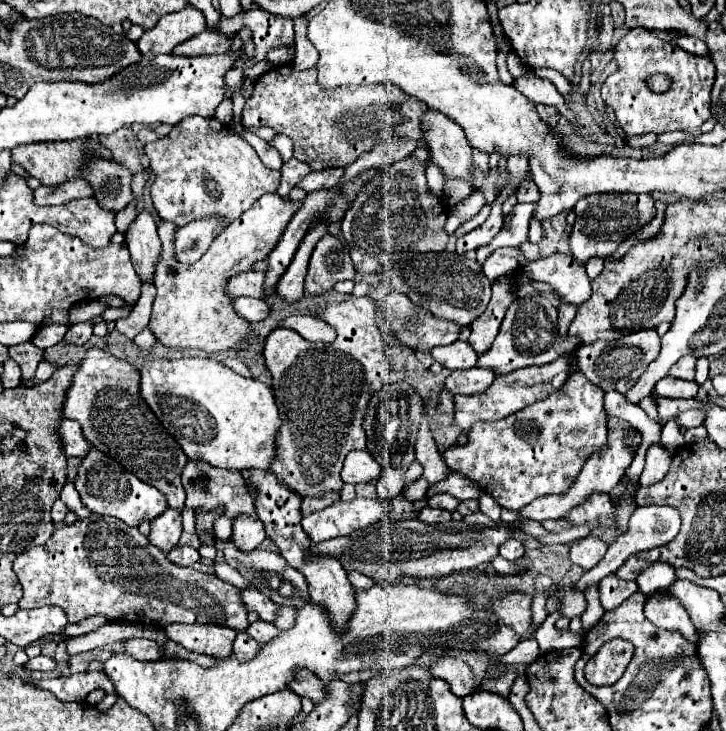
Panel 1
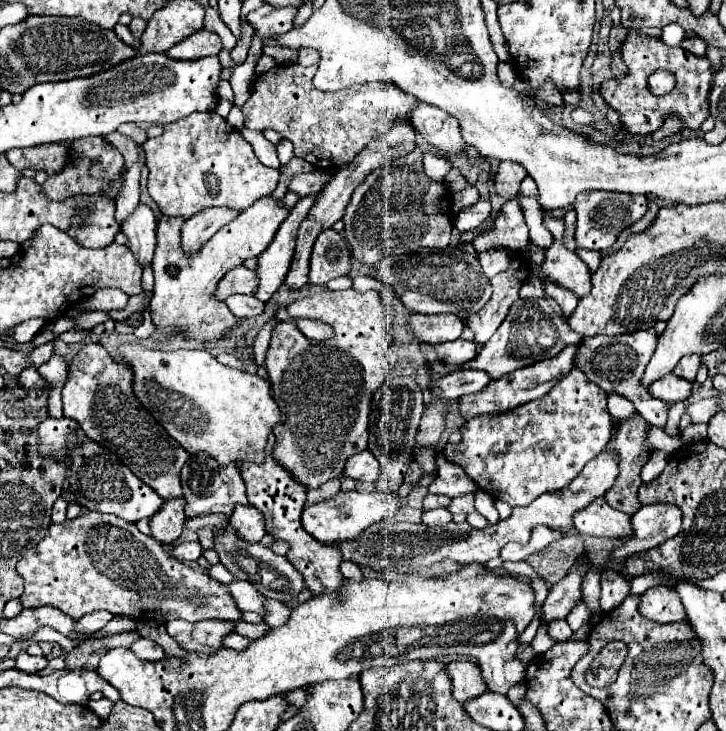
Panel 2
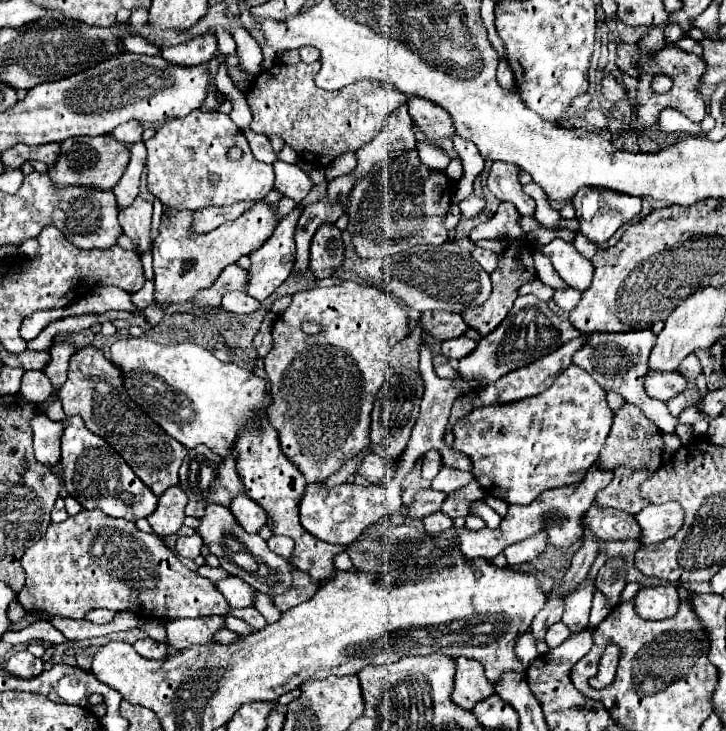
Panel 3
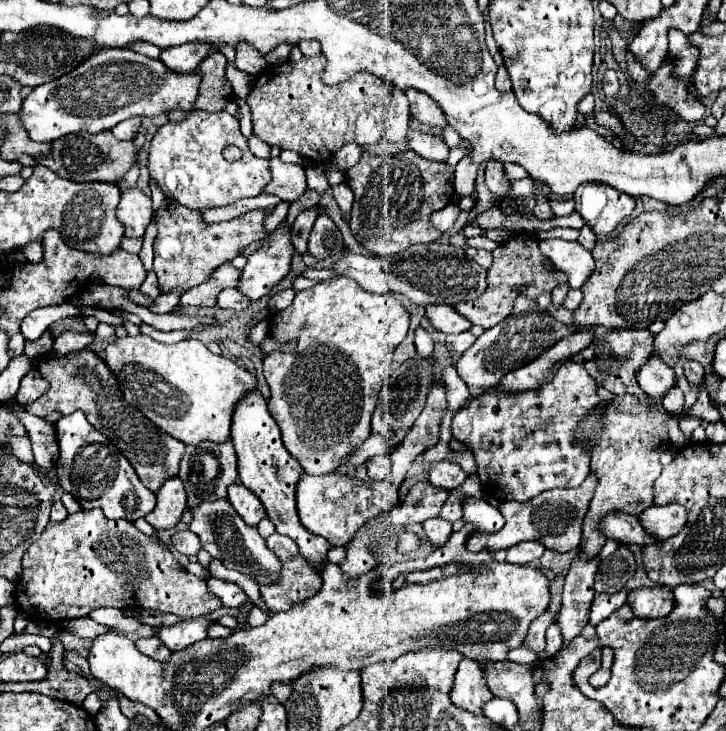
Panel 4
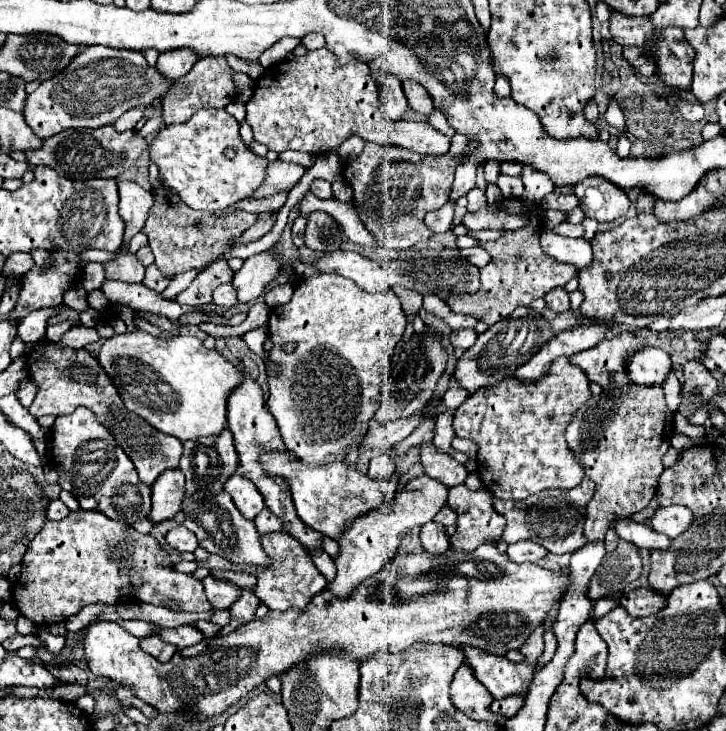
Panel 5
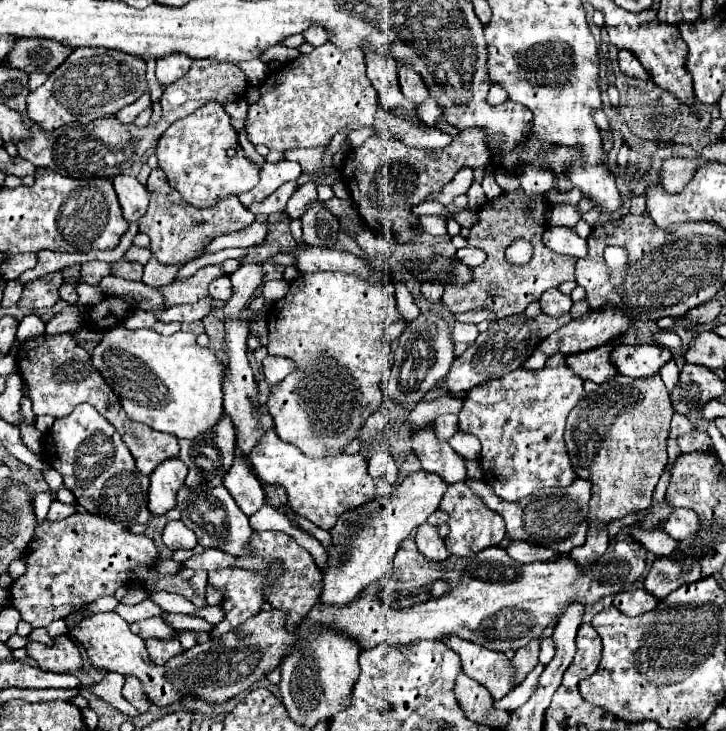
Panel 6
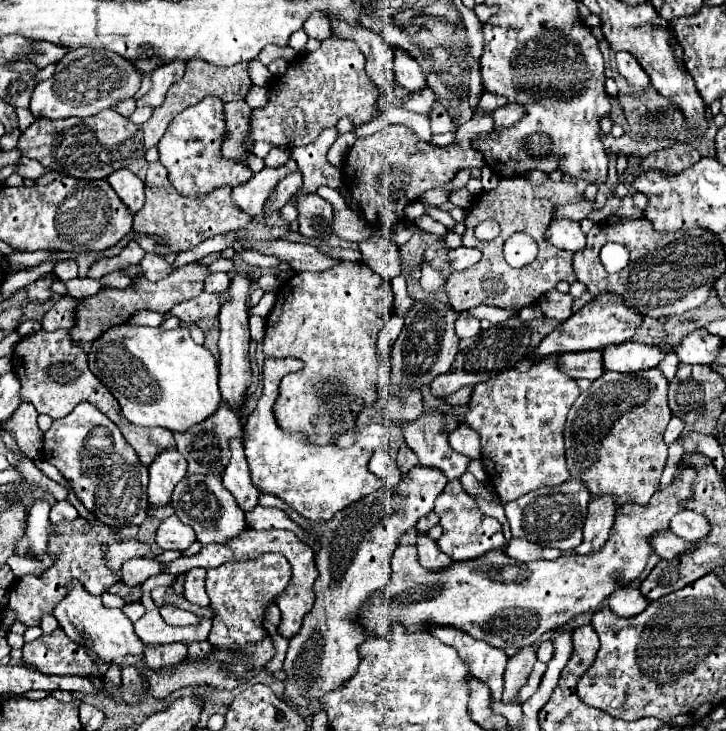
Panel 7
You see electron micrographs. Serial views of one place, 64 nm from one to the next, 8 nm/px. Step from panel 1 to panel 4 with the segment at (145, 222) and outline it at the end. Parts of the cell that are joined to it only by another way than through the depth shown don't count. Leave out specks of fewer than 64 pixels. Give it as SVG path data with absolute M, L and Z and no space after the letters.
M140 188L122 190L122 198L118 204L118 220L126 228L128 238L144 236L146 226L152 222L152 200Z

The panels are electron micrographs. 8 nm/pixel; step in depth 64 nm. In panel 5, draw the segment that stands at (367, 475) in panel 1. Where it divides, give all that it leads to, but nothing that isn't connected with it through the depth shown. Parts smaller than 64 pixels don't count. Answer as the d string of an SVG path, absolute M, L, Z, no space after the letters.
M376 454L372 460L370 460L370 472L368 476L370 478L390 478L394 474L394 460L390 454Z

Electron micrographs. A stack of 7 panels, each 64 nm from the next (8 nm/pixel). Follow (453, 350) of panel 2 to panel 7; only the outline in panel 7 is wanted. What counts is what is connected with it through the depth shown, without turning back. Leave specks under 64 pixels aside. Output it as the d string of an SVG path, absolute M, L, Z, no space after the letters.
M460 314L456 320L456 332L460 338L472 338L480 332L480 320L472 318L470 314Z

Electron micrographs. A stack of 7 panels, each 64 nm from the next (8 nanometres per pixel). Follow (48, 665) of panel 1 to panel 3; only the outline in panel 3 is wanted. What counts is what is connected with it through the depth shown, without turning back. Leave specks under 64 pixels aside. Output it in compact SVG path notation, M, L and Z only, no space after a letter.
M16 652L12 654L4 664L2 664L2 670L10 676L16 676L16 678L34 678L40 674L40 660L36 656L32 656L30 652Z

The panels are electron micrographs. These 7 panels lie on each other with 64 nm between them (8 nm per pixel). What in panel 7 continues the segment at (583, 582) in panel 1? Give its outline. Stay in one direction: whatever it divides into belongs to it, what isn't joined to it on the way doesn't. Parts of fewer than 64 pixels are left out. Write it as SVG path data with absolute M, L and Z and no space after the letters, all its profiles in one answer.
M682 510L672 518L670 530L676 536L682 536L684 540L698 542L710 534L710 522L704 514L698 514L692 510Z

